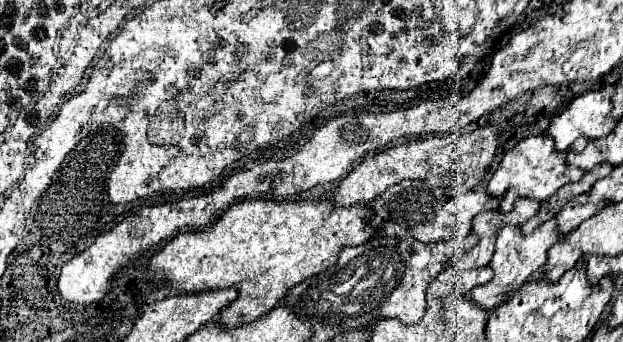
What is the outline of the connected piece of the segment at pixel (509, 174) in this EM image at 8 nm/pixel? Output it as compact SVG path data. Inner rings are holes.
M546 135L528 137L520 143L516 143L514 149L504 153L498 169L494 171L494 175L486 183L486 193L502 199L502 203L498 205L498 211L506 213L506 211L512 209L514 199L528 197L532 201L546 201L562 185L566 185L570 181L578 181L582 177L582 173L584 171L566 165L566 153L554 151L554 143L550 141L550 137L546 137ZM510 197L512 197L512 201L504 203L504 199L510 199Z

